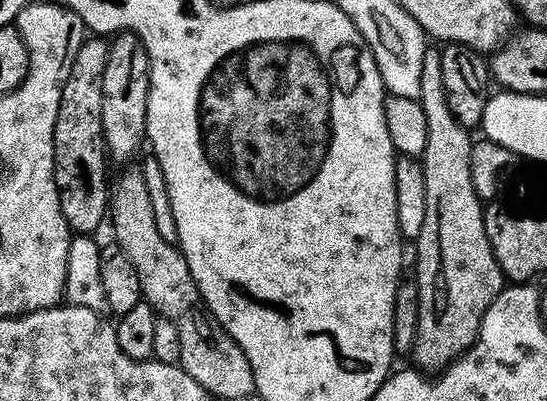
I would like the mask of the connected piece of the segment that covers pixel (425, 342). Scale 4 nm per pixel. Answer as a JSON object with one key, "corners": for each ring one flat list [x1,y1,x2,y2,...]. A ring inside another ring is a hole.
{"corners":[[427,47,424,51,424,67,420,75,420,95,418,96,418,100,424,107,424,115,428,115,428,143,420,158,428,187,428,215,422,237,434,238,426,249,427,257,419,263,416,270,422,310,412,360,419,370,430,375,441,373,457,357,461,357,466,350,471,349,474,340,478,337,488,307,502,294,504,288,504,274,492,251,492,243,484,227,486,218,484,201,478,196,477,189,473,185,470,162,471,134,459,123,456,115,452,115,448,107,448,99,444,91,444,75,440,73,441,58,441,52,437,48,434,50,434,47]]}

